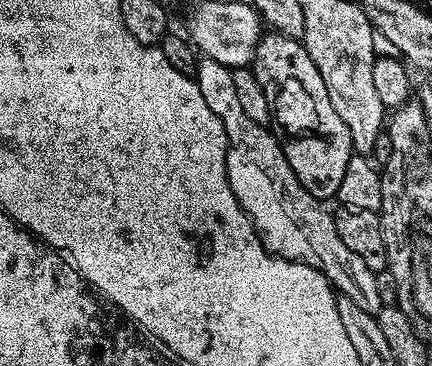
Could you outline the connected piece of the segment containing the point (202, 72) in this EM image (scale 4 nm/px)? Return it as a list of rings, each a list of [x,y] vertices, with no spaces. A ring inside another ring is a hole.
[[[201,56],[199,60],[200,66],[197,67],[196,73],[194,72],[196,86],[202,91],[202,99],[206,99],[206,107],[210,107],[214,115],[218,115],[228,136],[229,146],[235,152],[237,149],[268,180],[269,187],[276,192],[273,194],[282,202],[282,207],[286,211],[286,221],[296,225],[302,231],[302,235],[310,239],[312,257],[302,258],[301,263],[319,269],[337,294],[346,296],[355,306],[362,307],[368,313],[379,313],[382,302],[378,295],[376,274],[370,271],[370,267],[366,267],[366,263],[359,255],[354,255],[354,251],[346,247],[346,243],[342,243],[342,238],[334,227],[333,214],[327,213],[320,206],[323,204],[318,198],[310,195],[310,191],[306,191],[306,187],[298,183],[280,142],[276,139],[275,132],[271,128],[254,123],[254,119],[246,115],[246,110],[238,99],[238,87],[234,87],[232,70],[206,56]]]

